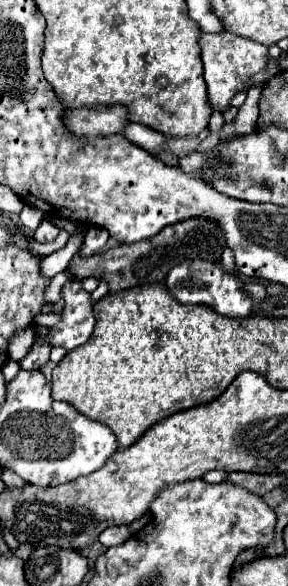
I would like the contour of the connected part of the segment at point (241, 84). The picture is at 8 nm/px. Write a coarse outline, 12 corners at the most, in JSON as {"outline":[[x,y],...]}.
{"outline":[[201,33],[209,103],[225,111],[267,47],[229,33]]}

